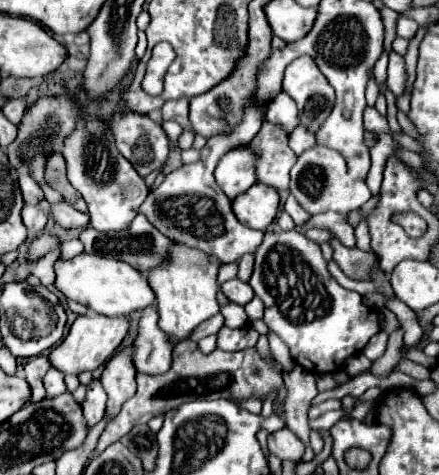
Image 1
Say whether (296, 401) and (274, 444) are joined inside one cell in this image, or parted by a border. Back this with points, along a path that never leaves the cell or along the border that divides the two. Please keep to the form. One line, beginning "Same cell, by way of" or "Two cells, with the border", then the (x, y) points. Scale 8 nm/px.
Two cells, with the border (285, 426), (289, 428), (289, 430), (292, 430), (305, 443), (306, 450), (302, 461)

